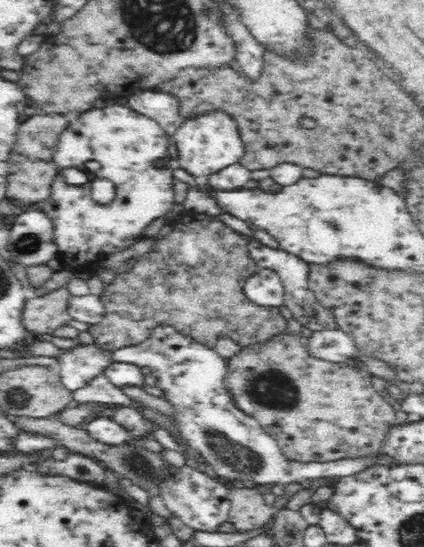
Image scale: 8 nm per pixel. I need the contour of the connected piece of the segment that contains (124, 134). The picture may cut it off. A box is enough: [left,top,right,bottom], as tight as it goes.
[43,104,175,270]

